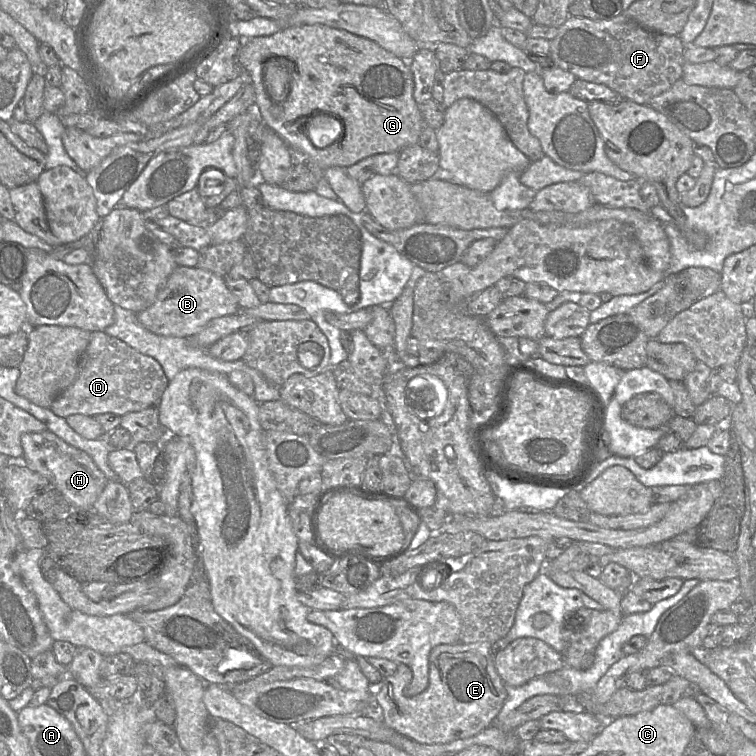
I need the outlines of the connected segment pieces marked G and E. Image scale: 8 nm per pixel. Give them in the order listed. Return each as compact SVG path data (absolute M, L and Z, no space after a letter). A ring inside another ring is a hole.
M324 24L285 26L270 36L244 40L238 53L238 62L248 82L253 85L257 118L280 136L319 177L323 177L323 171L329 167L348 168L364 158L381 153L399 153L419 142L425 123L420 106L413 98L414 80L409 63L372 40ZM280 59L285 59L285 65L291 69L291 90L283 101L271 97L263 75L266 61ZM317 113L328 114L336 119L332 126L333 133L328 135L331 144L325 148L315 146L305 129L306 119Z
M460 642L435 646L429 654L429 685L425 691L413 697L404 694L404 689L413 679L413 672L409 666L399 663L395 674L384 677L375 687L378 718L399 734L421 744L445 744L479 734L494 724L507 698L506 685L496 670L490 647L489 643Z

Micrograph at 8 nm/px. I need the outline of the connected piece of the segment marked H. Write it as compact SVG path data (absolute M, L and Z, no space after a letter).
M49 430L24 433L21 436L23 459L27 467L44 476L51 487L57 489L70 503L73 510L92 510L108 479L92 458Z

